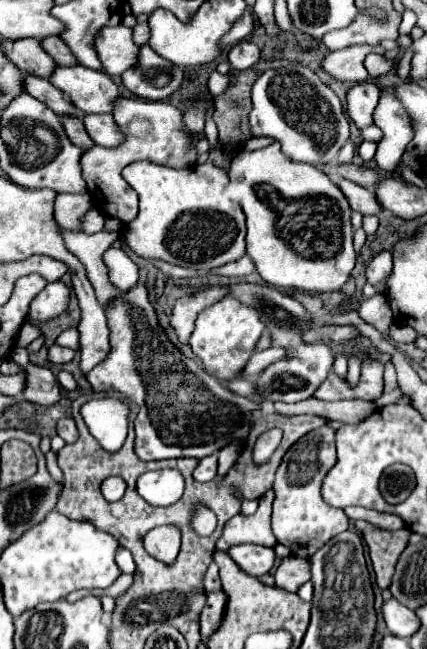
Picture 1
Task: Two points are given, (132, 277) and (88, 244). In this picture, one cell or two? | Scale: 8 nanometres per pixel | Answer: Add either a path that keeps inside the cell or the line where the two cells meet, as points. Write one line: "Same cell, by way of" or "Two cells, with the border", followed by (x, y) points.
Two cells, with the border (111, 247), (104, 253), (103, 258), (108, 266), (110, 279), (119, 292)

